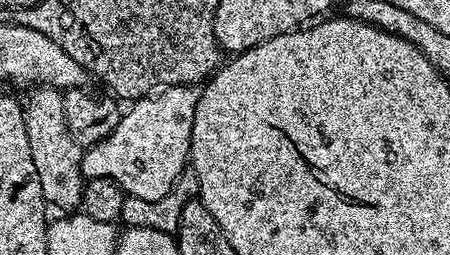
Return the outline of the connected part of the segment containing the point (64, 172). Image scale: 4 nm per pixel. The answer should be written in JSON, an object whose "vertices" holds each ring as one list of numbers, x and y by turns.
{"vertices":[[36,85,31,88,28,103,24,107,24,120,30,137,30,157,34,157,34,169,38,169,38,182,42,185,45,204,64,209,79,208,86,182,80,162,85,148,73,137,62,113,63,94,56,87]]}

